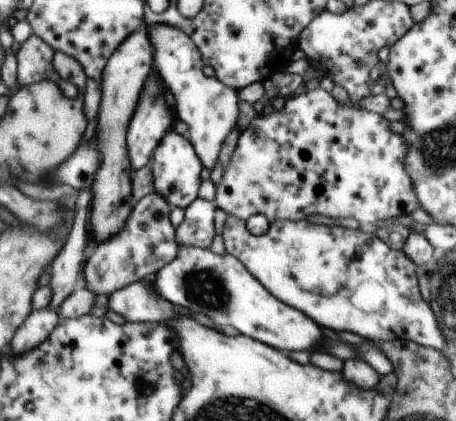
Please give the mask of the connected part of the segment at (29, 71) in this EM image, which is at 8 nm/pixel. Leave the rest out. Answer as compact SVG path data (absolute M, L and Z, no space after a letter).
M35 34L20 43L16 54L16 78L21 86L48 80L53 73L54 49Z

